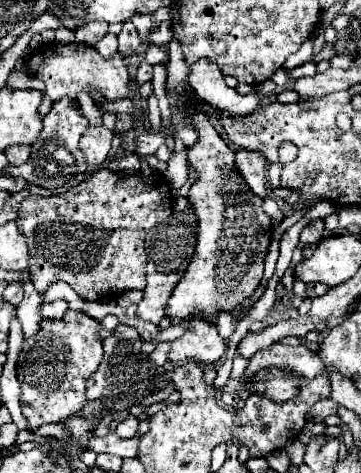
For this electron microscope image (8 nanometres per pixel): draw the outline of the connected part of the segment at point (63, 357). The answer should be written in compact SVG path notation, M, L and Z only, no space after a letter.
M69 309L61 319L45 319L39 333L23 341L17 357L17 379L21 383L21 411L37 429L43 423L59 423L77 413L85 403L85 381L103 359L99 321L83 311Z

